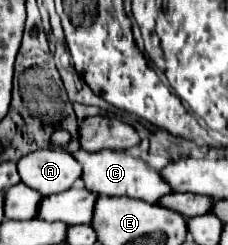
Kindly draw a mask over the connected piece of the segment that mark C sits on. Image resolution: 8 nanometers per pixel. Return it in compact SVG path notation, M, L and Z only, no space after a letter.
M84 149L76 151L74 157L82 163L82 181L88 191L96 195L116 195L116 197L136 197L148 203L158 203L164 195L172 193L170 185L160 177L160 171L152 169L144 159L132 157L124 151L98 151L98 153L88 153Z

